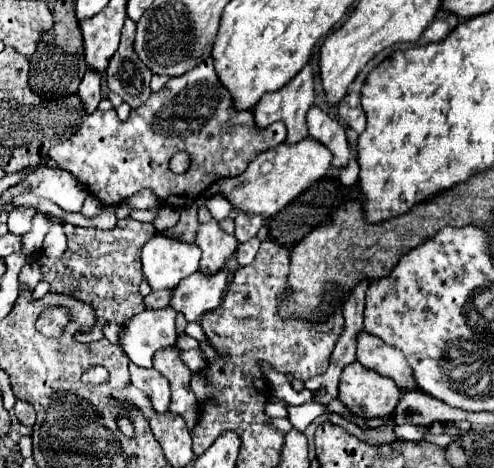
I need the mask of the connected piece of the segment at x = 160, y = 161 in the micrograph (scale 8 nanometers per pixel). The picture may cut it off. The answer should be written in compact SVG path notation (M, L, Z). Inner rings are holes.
M209 56L207 60L203 60L203 64L199 64L191 72L169 78L165 88L153 92L153 96L143 106L131 110L127 120L119 120L115 108L107 112L95 110L83 120L75 136L71 136L63 144L53 146L51 152L47 152L47 156L55 160L59 168L75 174L103 206L117 206L127 196L133 196L143 188L151 188L165 206L183 208L191 204L195 198L199 198L211 184L215 184L215 180L243 174L247 164L259 152L285 142L285 138L287 138L287 128L283 122L275 122L265 130L259 130L255 126L251 110L237 110L233 106L231 94L227 94L227 88L223 88L215 72L215 64ZM179 150L187 152L191 158L191 166L185 174L173 174L169 170L169 158Z

